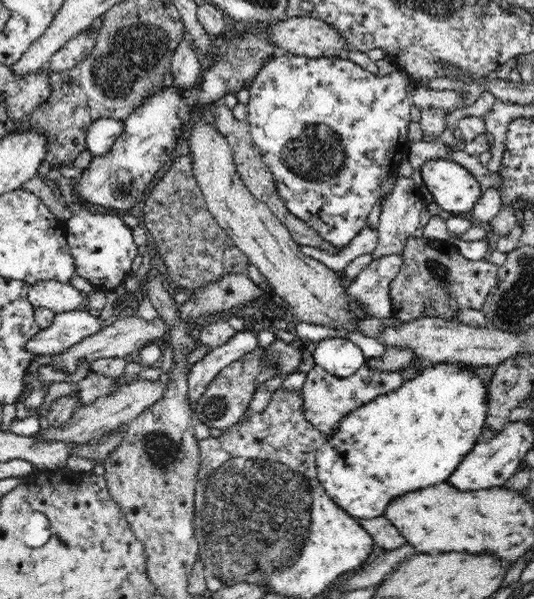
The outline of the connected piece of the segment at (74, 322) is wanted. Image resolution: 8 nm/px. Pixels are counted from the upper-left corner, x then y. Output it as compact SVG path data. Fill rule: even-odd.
M75 310L55 314L51 325L34 335L27 343L29 351L35 356L61 354L85 337L100 332L103 319L89 311Z

